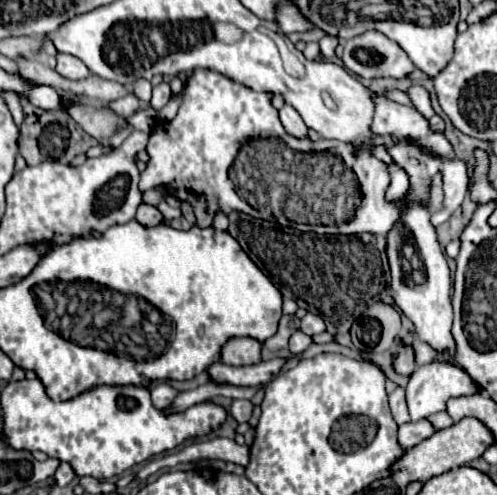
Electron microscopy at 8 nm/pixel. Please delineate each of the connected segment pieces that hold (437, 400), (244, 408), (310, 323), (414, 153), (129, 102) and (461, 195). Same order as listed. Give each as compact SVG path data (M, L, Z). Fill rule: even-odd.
M449 361L425 363L411 375L407 383L407 405L409 405L411 421L419 421L433 413L447 411L447 401L451 397L467 397L467 395L477 395L477 393L481 393L481 385L459 365L449 363Z
M237 399L237 401L233 401L231 415L235 417L237 423L247 423L249 417L251 417L251 411L253 411L253 403L251 403L251 401L247 401L247 399Z
M307 313L303 319L301 319L301 325L299 329L305 333L305 335L317 335L317 333L323 333L325 331L325 321L319 317L319 315L313 315L313 313Z
M375 137L373 143L383 143L389 147L391 157L395 159L395 163L399 163L401 167L405 167L405 171L411 177L411 193L409 199L415 201L427 201L427 191L429 191L429 183L431 177L439 171L441 159L433 159L431 155L425 155L421 149L413 147L411 143L397 143L391 145L387 143L383 137Z
M127 95L123 99L117 99L117 101L107 103L107 109L113 111L121 119L129 119L139 109L139 99L133 97L133 95Z
M445 159L441 165L441 175L443 175L443 207L439 213L431 215L431 223L437 227L443 221L447 221L453 211L463 203L467 195L467 185L469 185L469 173L463 161L459 159Z

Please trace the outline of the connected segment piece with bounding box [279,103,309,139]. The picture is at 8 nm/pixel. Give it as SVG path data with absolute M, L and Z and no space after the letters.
M285 103L283 109L279 109L279 119L281 119L281 123L283 123L283 127L285 127L285 131L287 131L289 135L293 135L293 137L297 137L297 139L309 137L309 129L305 127L301 115L299 115L291 105Z

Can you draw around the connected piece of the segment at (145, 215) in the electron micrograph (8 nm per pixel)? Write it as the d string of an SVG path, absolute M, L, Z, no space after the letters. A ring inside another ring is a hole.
M143 203L143 205L139 205L135 219L137 219L141 225L145 225L145 227L155 227L155 225L159 225L159 223L163 221L163 215L159 213L157 207Z

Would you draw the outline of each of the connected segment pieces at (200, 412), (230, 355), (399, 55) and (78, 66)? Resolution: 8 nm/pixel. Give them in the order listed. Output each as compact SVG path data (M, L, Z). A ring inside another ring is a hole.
M39 379L9 381L7 387L1 391L1 409L5 413L3 437L13 449L27 449L27 451L39 449L39 451L47 453L49 457L71 463L71 467L75 469L75 473L79 477L91 475L95 479L117 477L123 471L131 469L133 465L141 465L163 451L175 449L177 445L181 445L187 439L199 439L199 437L209 435L213 429L219 429L227 419L225 407L221 407L213 401L197 403L181 413L165 413L151 403L151 395L145 387L133 387L133 385L129 385L129 387L97 387L93 391L87 391L85 395L79 395L77 399L71 399L65 403L55 403L47 397Z
M251 337L229 339L221 351L221 361L227 365L255 365L261 363L263 343Z
M367 31L365 35L357 35L345 41L343 49L345 69L371 79L371 77L407 77L415 65L407 57L407 53L383 33Z
M59 53L57 55L57 73L65 79L85 79L91 75L91 71L81 63L81 59L73 59L73 55Z

